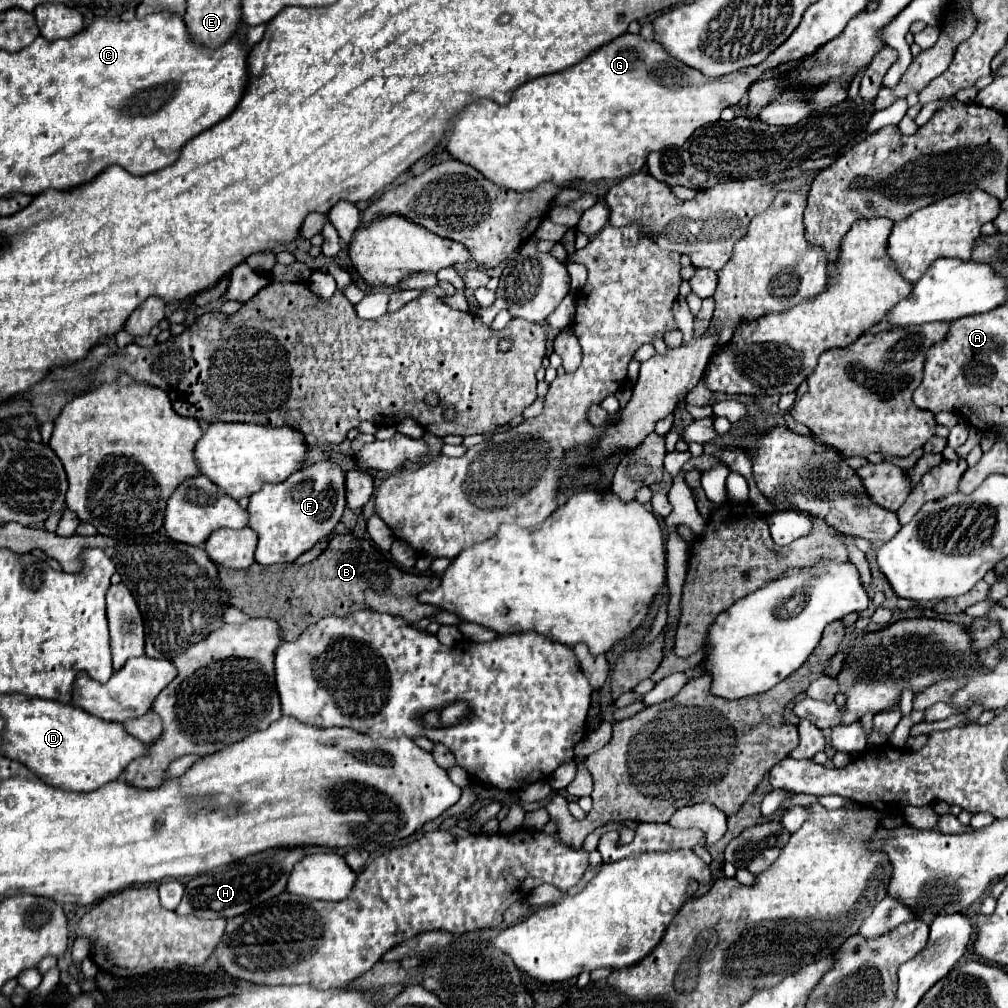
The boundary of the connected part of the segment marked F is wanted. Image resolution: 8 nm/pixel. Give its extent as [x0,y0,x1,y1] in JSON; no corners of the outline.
[247,460,345,566]

